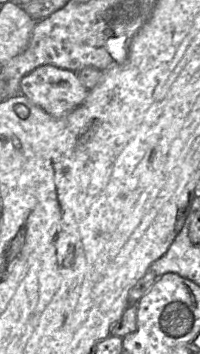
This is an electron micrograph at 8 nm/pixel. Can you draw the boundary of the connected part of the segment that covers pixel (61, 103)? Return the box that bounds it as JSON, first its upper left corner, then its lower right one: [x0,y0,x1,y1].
[19,64,88,117]

